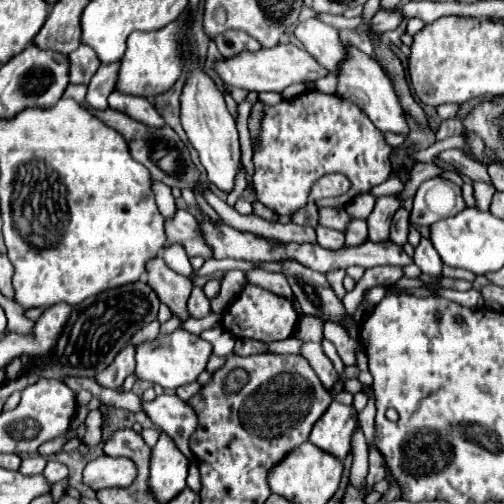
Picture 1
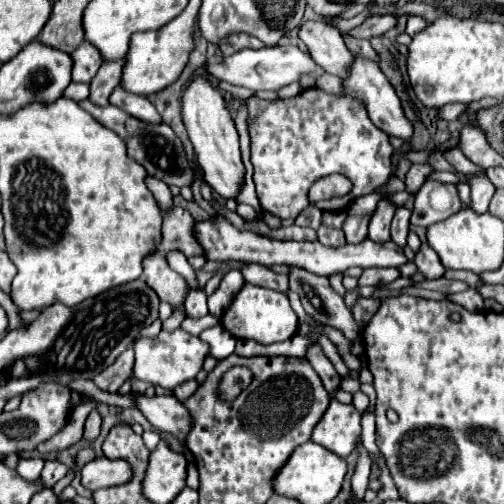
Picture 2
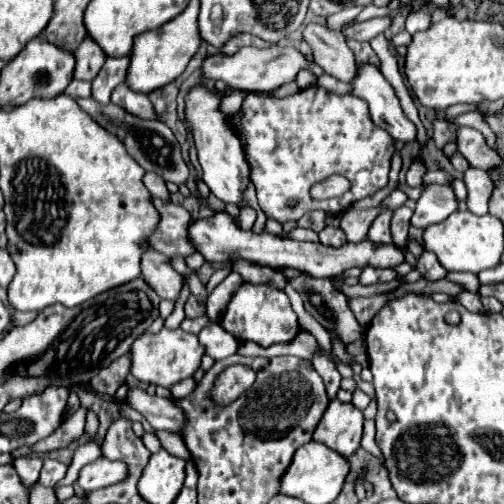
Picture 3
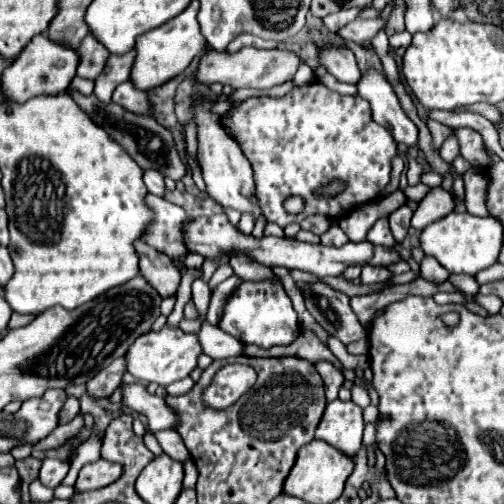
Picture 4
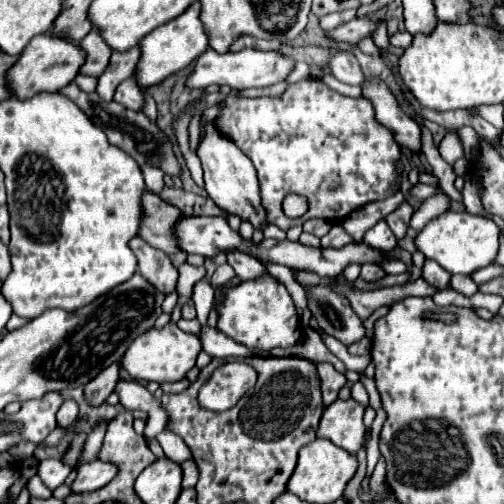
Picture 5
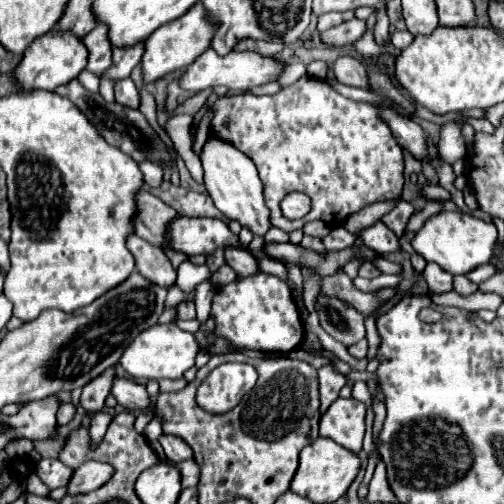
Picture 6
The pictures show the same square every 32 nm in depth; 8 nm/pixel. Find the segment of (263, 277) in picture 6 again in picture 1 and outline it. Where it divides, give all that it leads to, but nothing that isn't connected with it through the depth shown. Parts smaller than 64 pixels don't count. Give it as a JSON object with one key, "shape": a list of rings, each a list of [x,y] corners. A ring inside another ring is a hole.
{"shape":[[[246,284],[244,290],[234,298],[234,302],[228,306],[228,310],[222,316],[222,326],[236,338],[252,338],[266,344],[292,336],[296,322],[298,322],[298,312],[292,308],[292,304],[286,298],[276,296],[256,284]]]}

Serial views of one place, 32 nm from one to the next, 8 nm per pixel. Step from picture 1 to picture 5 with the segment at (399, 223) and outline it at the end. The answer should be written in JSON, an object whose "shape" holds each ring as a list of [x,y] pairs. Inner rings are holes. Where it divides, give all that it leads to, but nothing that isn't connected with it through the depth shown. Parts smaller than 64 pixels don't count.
{"shape":[[[408,202],[400,204],[392,214],[388,214],[384,220],[390,224],[390,230],[394,232],[394,236],[398,240],[402,240],[406,236],[406,230],[408,230],[408,224],[410,224],[410,218],[412,218],[412,206]]]}

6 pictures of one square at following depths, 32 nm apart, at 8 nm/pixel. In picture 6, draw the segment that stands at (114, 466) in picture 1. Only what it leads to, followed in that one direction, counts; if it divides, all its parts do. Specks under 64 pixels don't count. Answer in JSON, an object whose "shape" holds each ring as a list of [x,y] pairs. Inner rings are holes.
{"shape":[[[86,462],[74,470],[68,484],[68,494],[86,494],[104,486],[112,478],[112,466],[104,462]]]}

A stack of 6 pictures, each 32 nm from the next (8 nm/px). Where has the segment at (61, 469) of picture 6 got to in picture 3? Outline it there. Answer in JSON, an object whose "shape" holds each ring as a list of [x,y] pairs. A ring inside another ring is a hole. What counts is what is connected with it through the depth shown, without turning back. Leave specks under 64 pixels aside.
{"shape":[[[46,458],[38,482],[40,482],[42,486],[54,488],[54,486],[66,476],[66,470],[68,470],[66,464],[62,464],[62,462],[58,462],[58,460],[50,460],[50,458]]]}

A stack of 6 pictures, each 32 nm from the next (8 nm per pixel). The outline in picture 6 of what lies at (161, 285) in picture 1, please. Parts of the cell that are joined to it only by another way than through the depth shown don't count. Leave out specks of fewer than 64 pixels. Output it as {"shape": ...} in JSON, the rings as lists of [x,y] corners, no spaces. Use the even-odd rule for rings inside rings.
{"shape":[[[132,234],[128,238],[126,246],[134,254],[136,270],[144,278],[148,278],[154,284],[166,288],[170,288],[176,282],[176,270],[172,268],[164,250],[160,250],[156,246],[150,246],[146,240],[140,240],[140,236],[136,236],[136,234]]]}

